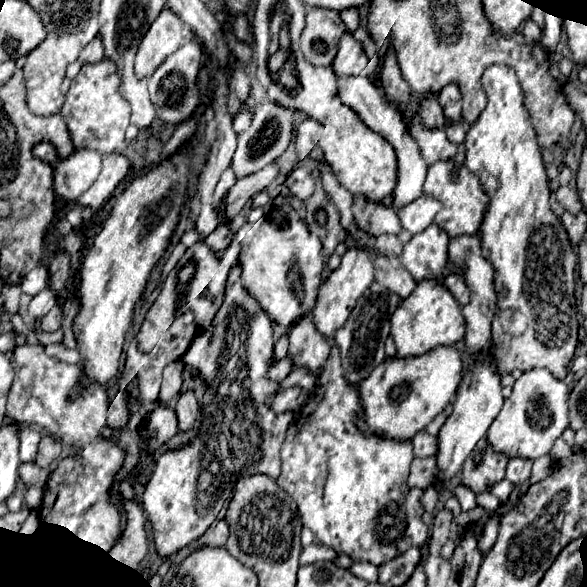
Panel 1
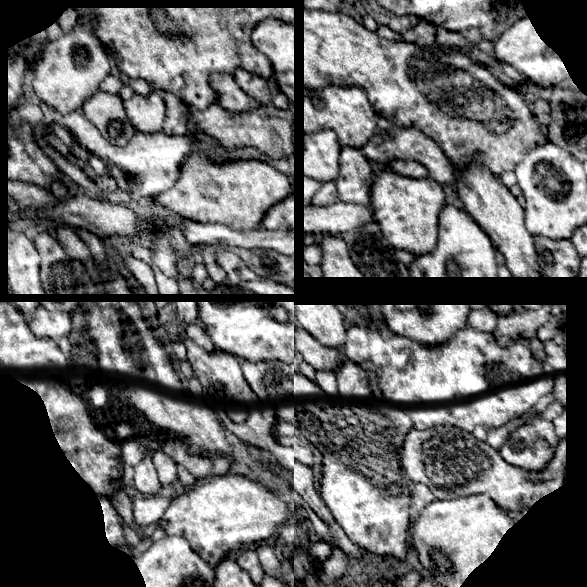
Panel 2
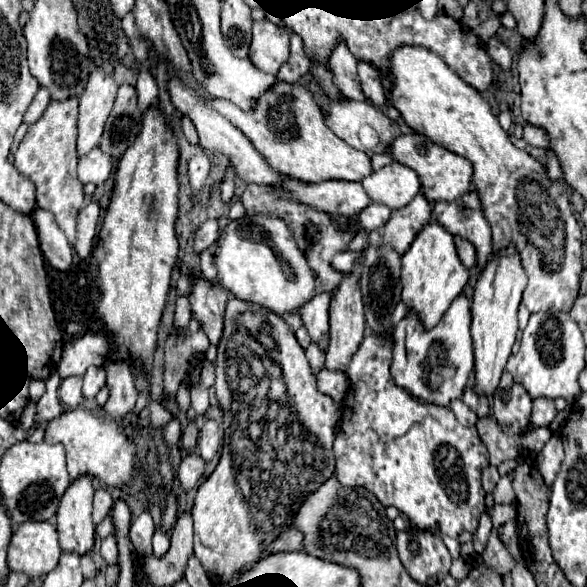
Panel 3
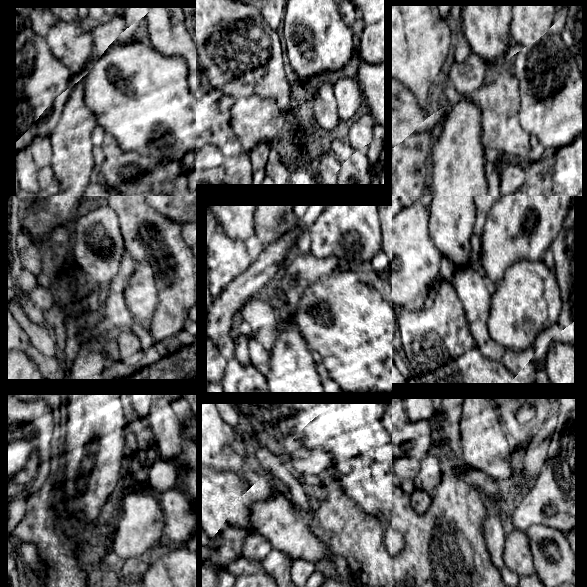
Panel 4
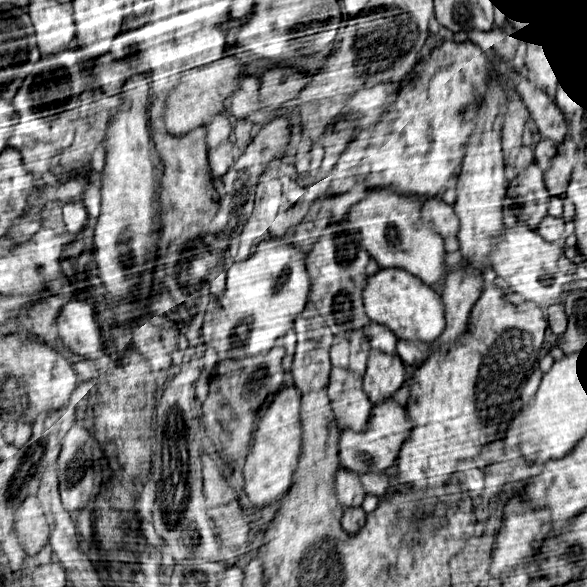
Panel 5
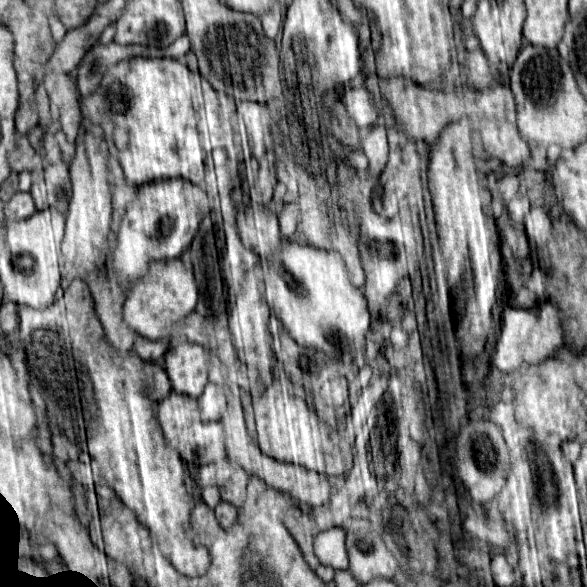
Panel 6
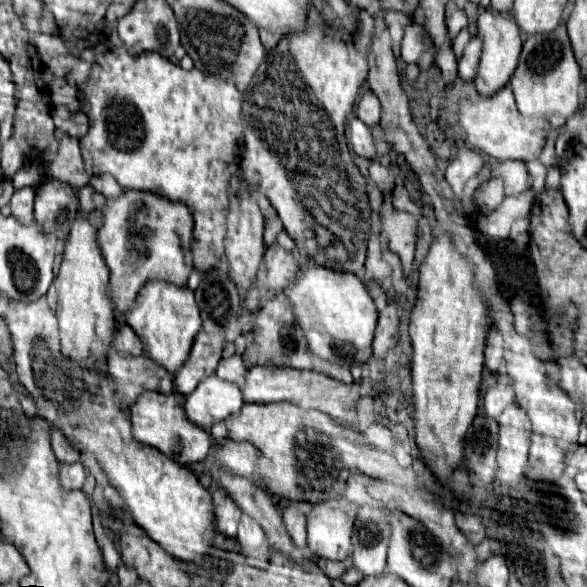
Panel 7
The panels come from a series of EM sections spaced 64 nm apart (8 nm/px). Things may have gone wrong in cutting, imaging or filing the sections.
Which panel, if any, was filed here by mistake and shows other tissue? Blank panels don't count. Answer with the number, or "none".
none

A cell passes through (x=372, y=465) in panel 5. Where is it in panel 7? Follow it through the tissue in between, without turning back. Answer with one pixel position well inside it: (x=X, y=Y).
(x=160, y=423)

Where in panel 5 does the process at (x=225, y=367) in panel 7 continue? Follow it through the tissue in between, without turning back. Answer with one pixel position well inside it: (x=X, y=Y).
(x=338, y=355)

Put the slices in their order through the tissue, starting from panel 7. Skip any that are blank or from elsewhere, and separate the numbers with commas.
7, 3, 2, 1, 6, 4, 5

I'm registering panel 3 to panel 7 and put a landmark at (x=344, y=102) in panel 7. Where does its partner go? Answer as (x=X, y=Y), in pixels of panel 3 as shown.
(x=212, y=481)

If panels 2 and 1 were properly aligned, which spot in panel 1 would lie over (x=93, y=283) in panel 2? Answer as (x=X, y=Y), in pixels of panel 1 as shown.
(x=188, y=119)

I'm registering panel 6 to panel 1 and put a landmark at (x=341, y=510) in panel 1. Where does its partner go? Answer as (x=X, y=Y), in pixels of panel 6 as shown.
(x=168, y=98)

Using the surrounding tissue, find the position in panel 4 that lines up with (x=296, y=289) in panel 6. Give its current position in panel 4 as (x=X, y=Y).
(x=128, y=94)

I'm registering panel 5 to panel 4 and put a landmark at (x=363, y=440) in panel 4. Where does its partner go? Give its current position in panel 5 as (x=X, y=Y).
(x=433, y=450)

